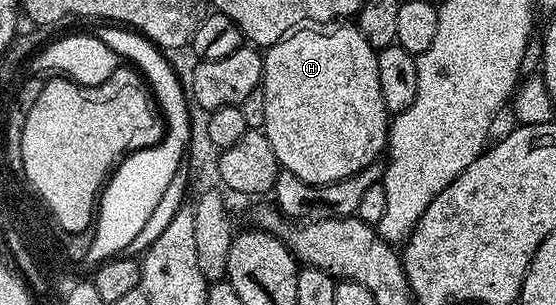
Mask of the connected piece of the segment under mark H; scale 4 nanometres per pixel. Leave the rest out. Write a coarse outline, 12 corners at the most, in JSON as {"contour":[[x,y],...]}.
{"contour":[[354,24],[262,59],[264,133],[311,186],[388,146],[377,53]]}

